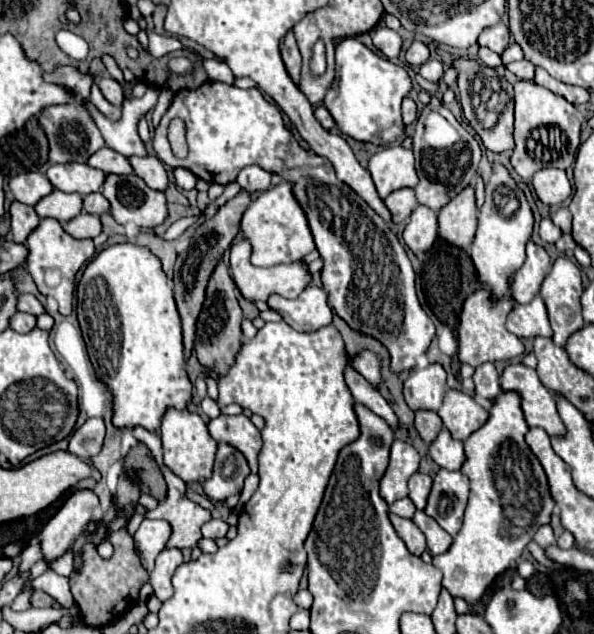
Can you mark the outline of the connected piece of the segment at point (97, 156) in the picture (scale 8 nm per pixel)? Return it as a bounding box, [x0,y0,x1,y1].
[87,147,133,175]

